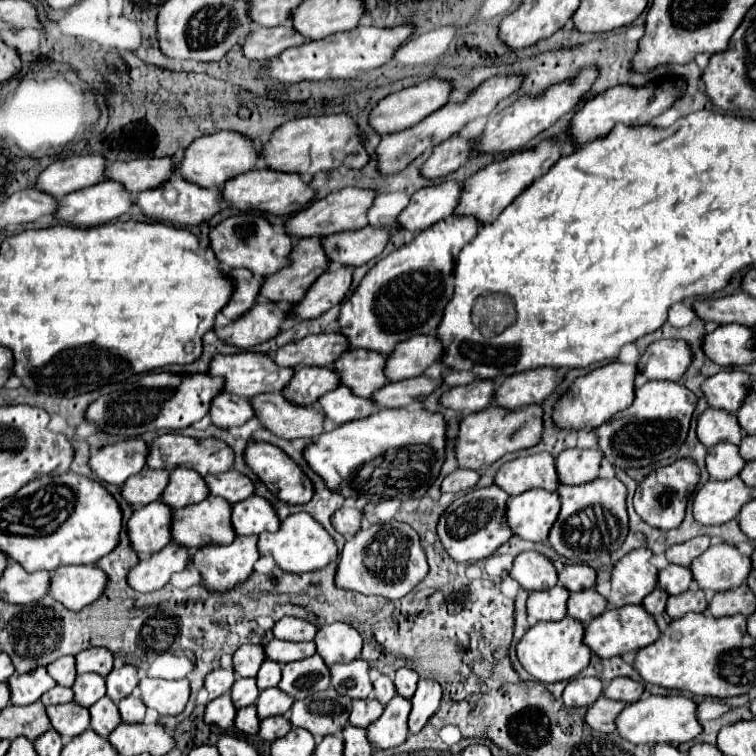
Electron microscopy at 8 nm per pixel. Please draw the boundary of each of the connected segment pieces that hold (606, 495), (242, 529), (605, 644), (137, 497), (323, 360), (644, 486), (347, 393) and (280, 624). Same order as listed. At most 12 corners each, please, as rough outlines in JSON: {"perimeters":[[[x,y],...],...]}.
{"perimeters":[[[617,477],[561,485],[549,533],[587,563],[623,545],[627,489]],[[253,495],[233,507],[237,535],[277,531],[273,503]],[[643,605],[607,609],[583,643],[601,659],[643,649],[659,625]],[[143,467],[123,485],[135,507],[159,499],[169,471]],[[339,331],[283,345],[281,367],[331,367],[349,349]],[[695,459],[651,471],[633,497],[651,527],[679,527],[701,479]],[[339,385],[319,399],[335,423],[363,419],[379,409]],[[283,617],[273,635],[285,641],[311,641],[317,625]]]}

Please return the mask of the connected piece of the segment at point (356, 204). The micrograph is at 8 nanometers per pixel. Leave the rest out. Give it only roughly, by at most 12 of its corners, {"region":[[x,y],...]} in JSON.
{"region":[[345,187],[287,219],[303,239],[363,229],[377,189]]}

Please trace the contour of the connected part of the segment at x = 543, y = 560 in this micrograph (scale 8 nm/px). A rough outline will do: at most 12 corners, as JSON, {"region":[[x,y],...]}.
{"region":[[537,551],[517,555],[509,575],[527,591],[557,583],[553,563]]}

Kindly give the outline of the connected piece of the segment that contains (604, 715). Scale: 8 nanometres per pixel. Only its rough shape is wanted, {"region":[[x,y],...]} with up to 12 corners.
{"region":[[599,697],[587,711],[591,729],[613,733],[623,701]]}

